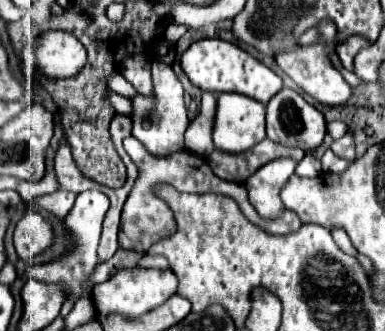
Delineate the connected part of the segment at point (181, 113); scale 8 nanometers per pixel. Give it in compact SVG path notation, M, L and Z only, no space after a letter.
M155 64L153 70L153 92L149 96L135 94L131 98L133 102L133 136L155 156L167 156L173 154L175 150L183 148L183 134L189 126L189 116L187 116L187 106L185 106L185 96L183 96L183 86L171 66L167 64Z

